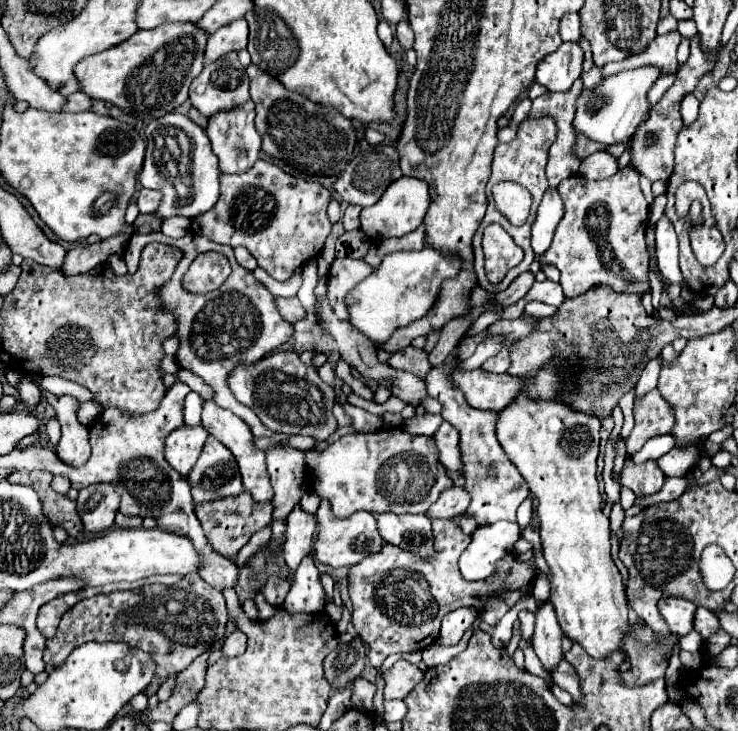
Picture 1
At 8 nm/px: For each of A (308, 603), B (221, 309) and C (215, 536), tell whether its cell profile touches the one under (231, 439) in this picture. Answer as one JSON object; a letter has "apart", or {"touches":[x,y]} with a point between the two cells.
{"A":"apart","B":{"touches":[235,414]},"C":{"touches":[254,499]}}

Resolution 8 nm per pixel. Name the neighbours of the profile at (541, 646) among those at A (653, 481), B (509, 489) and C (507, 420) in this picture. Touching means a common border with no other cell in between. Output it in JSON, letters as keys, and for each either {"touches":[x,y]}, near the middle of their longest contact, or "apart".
{"A":"apart","B":"apart","C":{"touches":[557,618]}}

